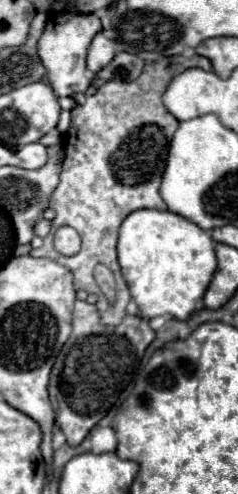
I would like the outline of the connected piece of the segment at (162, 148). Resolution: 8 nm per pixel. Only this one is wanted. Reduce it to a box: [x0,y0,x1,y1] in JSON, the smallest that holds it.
[31,55,211,325]

